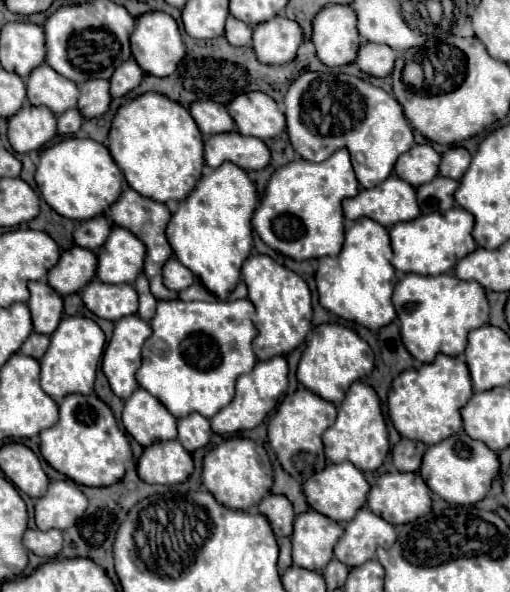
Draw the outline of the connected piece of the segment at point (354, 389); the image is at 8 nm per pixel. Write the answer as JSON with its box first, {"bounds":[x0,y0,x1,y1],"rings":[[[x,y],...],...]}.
{"bounds":[323,382,389,472],"rings":[[[353,382],[349,386],[345,400],[337,408],[335,424],[329,426],[323,434],[323,446],[325,446],[325,456],[335,464],[349,460],[363,472],[377,470],[383,464],[389,452],[389,436],[387,436],[383,412],[379,406],[379,398],[371,386],[363,382]]]}

